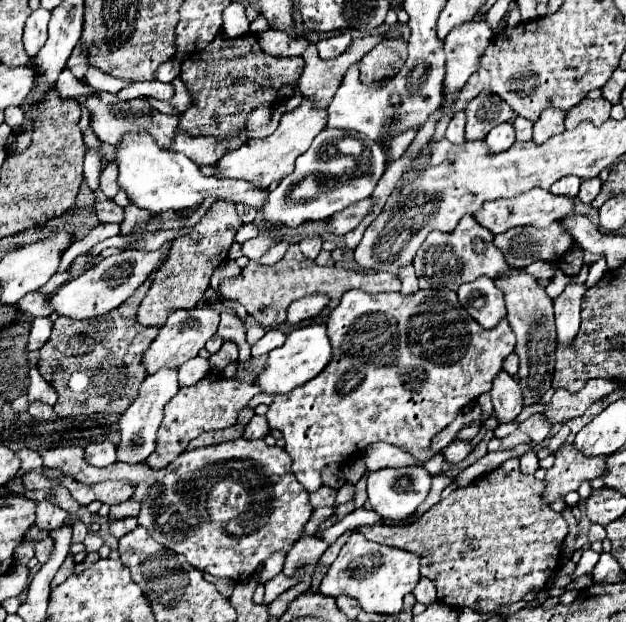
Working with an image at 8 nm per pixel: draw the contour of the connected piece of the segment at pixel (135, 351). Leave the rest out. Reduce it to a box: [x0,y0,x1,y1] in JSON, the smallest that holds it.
[38,279,158,417]

